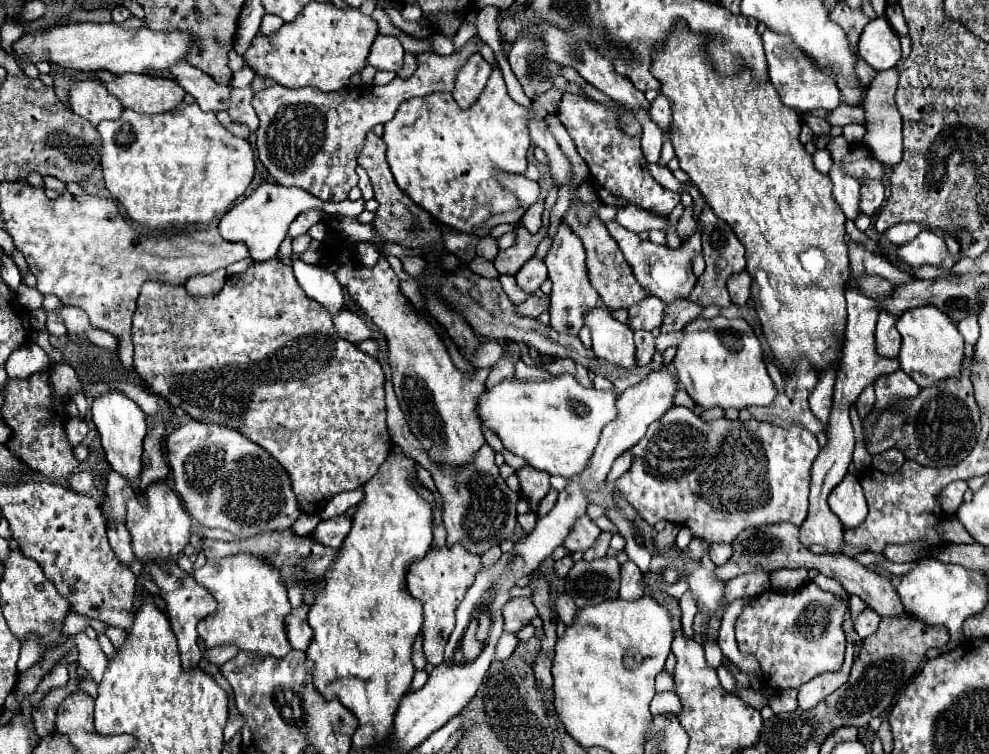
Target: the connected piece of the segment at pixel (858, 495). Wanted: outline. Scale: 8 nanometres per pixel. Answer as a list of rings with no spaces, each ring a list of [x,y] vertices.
[[[847,473],[845,479],[829,493],[829,509],[837,513],[843,527],[857,527],[867,517],[867,501],[855,475]]]

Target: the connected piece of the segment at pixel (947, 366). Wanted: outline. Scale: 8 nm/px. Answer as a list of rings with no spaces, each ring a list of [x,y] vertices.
[[[925,305],[905,311],[897,321],[897,331],[901,333],[901,351],[899,363],[901,369],[919,385],[931,387],[933,383],[949,377],[961,375],[963,363],[963,337],[957,331],[957,325],[937,307]]]

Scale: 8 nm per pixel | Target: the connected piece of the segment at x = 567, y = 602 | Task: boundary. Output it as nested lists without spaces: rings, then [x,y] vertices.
[[[561,593],[561,595],[555,599],[553,605],[555,605],[557,617],[559,617],[565,625],[573,621],[573,617],[575,617],[575,613],[577,613],[577,607],[575,607],[575,603],[573,603],[573,599],[571,599],[569,595]]]

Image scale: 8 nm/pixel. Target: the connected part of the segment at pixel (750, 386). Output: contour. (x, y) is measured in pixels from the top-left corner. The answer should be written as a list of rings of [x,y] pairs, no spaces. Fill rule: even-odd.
[[[717,315],[709,321],[695,319],[683,329],[683,341],[673,359],[673,367],[679,373],[679,381],[689,397],[703,409],[747,409],[751,405],[769,405],[777,391],[767,375],[763,351],[757,335],[745,323],[745,319],[727,319]]]

